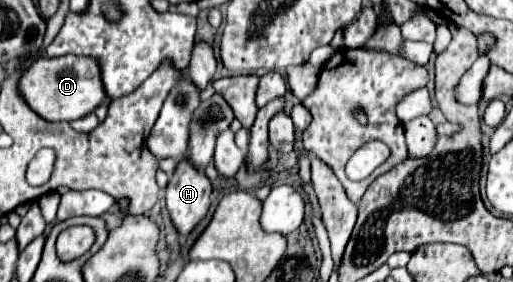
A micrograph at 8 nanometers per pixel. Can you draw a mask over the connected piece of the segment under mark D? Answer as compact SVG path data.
M40 56L30 68L26 68L26 74L22 74L20 88L30 108L48 122L72 122L84 118L108 100L102 82L100 62L90 56Z

